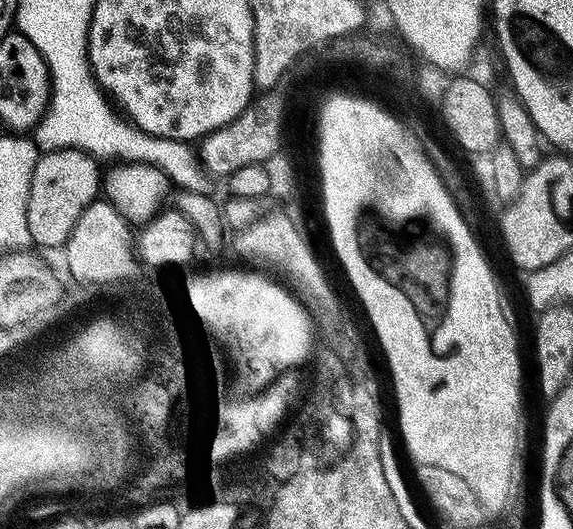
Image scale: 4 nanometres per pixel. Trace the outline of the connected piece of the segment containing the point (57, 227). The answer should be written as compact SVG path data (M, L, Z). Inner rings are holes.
M60 147L58 151L44 152L38 158L35 169L31 173L31 189L27 197L27 229L31 229L33 243L38 248L64 248L65 242L71 237L71 229L75 229L75 221L83 217L83 209L98 198L103 187L103 175L97 172L98 160L86 151L77 151L74 147Z

